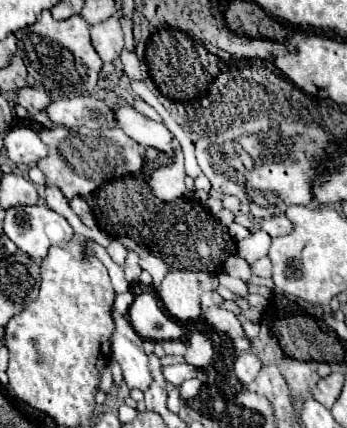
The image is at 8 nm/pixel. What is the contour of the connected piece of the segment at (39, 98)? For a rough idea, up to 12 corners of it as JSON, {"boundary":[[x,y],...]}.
{"boundary":[[34,87],[18,89],[18,105],[30,115],[46,109],[50,97]]}

